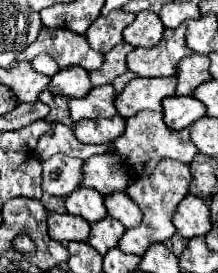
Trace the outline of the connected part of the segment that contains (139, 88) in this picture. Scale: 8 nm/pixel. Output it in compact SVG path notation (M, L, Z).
M134 77L116 97L114 107L118 115L122 115L124 119L136 115L142 109L162 111L160 105L162 99L174 95L174 89L176 89L176 77L150 77L150 79Z

